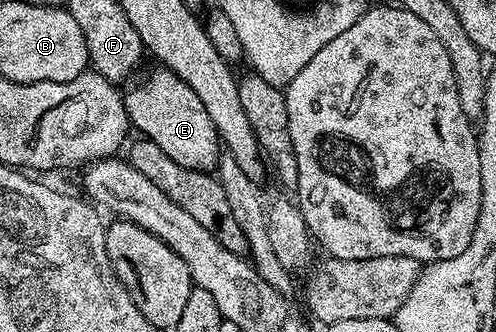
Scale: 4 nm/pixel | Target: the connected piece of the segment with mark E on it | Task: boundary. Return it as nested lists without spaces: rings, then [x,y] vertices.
[[[155,68],[145,76],[144,82],[132,86],[123,95],[124,108],[128,113],[129,123],[140,129],[143,137],[149,138],[174,164],[182,164],[182,168],[215,171],[216,163],[220,161],[222,147],[220,137],[210,121],[206,107],[198,101],[198,95],[178,80],[174,72],[163,68]]]

